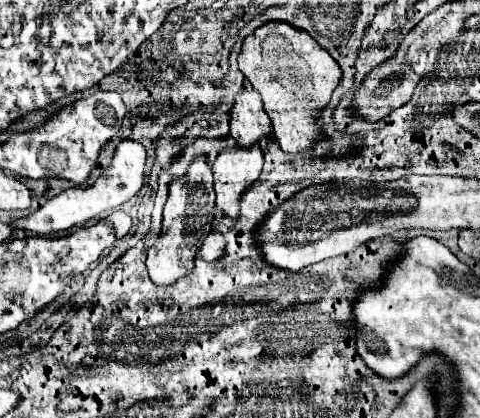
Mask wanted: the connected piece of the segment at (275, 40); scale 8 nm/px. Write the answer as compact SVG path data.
M279 21L259 27L243 43L239 69L253 89L259 91L265 113L273 123L273 135L285 153L309 151L317 141L327 139L327 133L315 125L315 117L329 105L331 93L341 81L341 69L305 31Z

